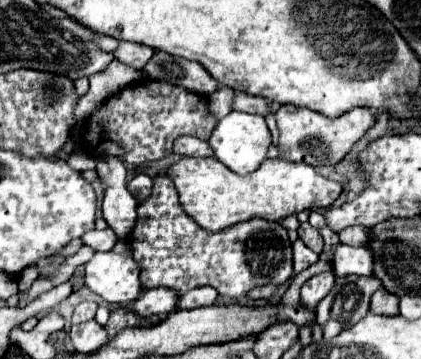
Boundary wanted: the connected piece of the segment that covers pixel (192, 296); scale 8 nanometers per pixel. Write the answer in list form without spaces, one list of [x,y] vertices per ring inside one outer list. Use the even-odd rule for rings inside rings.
[[[200,286],[200,288],[194,288],[186,294],[182,294],[178,298],[176,310],[192,310],[192,308],[200,308],[200,306],[212,306],[216,298],[218,298],[218,292],[214,292],[214,288]]]

